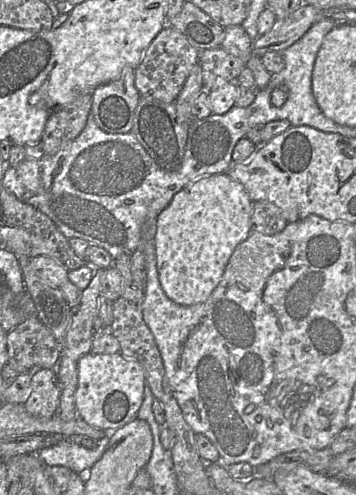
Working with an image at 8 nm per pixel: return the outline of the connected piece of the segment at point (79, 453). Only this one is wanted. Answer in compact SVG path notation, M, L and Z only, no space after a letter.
M106 436L98 440L96 448L89 449L64 440L39 450L37 455L47 467L66 466L73 472L85 474L102 457L108 441Z

